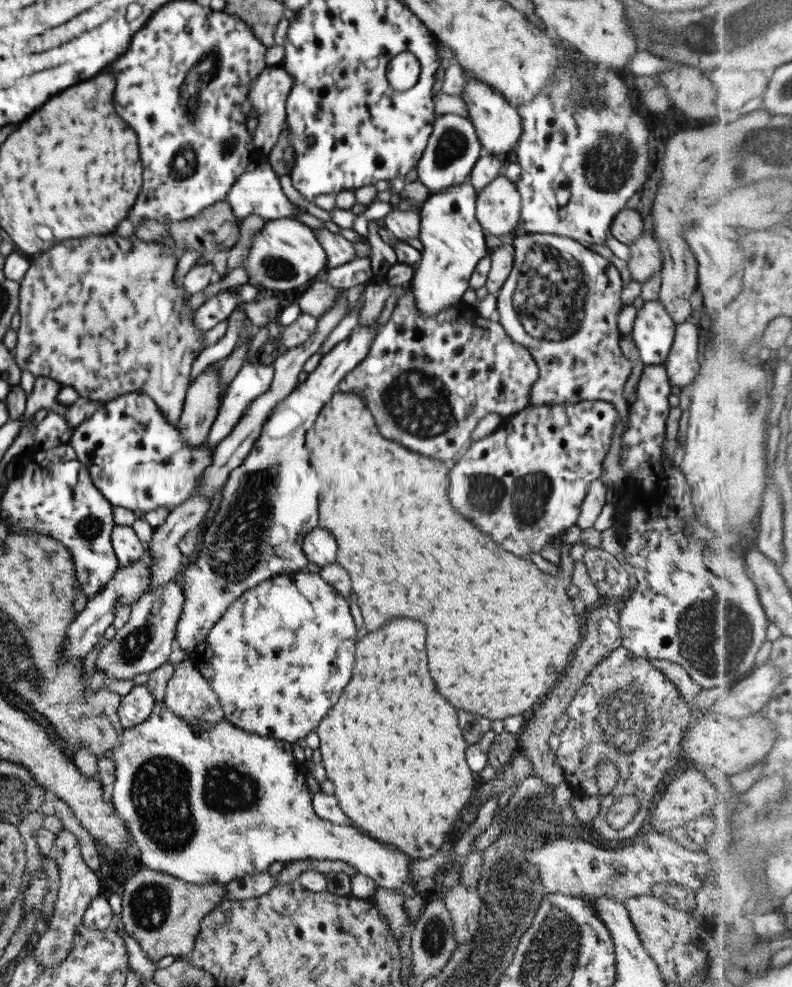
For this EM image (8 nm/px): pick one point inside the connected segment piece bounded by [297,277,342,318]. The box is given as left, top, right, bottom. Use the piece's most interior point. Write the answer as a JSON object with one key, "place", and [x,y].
{"place":[319,296]}

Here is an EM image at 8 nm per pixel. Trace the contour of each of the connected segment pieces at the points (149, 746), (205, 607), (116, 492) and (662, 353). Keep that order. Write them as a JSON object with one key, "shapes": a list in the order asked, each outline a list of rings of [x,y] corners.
{"shapes":[[[[155,704],[144,722],[131,729],[125,728],[121,731],[118,744],[112,748],[112,758],[115,771],[110,801],[119,818],[125,823],[129,835],[133,838],[133,844],[139,850],[139,859],[144,868],[164,872],[171,878],[181,879],[186,883],[209,884],[228,883],[243,875],[263,872],[275,861],[287,863],[310,858],[313,860],[341,860],[341,862],[353,866],[359,873],[373,878],[377,887],[406,892],[415,891],[413,890],[414,884],[410,884],[410,887],[407,886],[407,876],[411,876],[407,856],[398,850],[392,852],[392,850],[385,849],[379,841],[369,838],[356,827],[331,824],[314,813],[311,806],[312,794],[309,793],[307,784],[305,784],[306,774],[303,763],[293,758],[291,744],[288,742],[245,732],[225,719],[221,719],[219,724],[205,723],[195,728],[189,722],[176,718],[163,704]]],[[[371,322],[368,326],[356,324],[345,340],[333,345],[319,359],[315,370],[307,374],[305,380],[297,384],[279,404],[273,406],[262,424],[253,448],[249,449],[243,462],[227,475],[222,486],[219,508],[197,546],[197,559],[189,563],[182,575],[183,585],[179,586],[184,602],[175,625],[174,640],[185,655],[192,653],[194,647],[205,639],[209,629],[225,613],[229,604],[248,589],[283,573],[304,570],[309,562],[301,552],[301,543],[303,537],[317,526],[318,491],[321,485],[316,472],[309,466],[304,443],[305,432],[313,424],[321,408],[330,402],[331,395],[337,392],[341,379],[365,358],[377,331],[377,322]]],[[[125,392],[113,400],[104,402],[101,407],[84,419],[77,427],[71,428],[68,445],[73,448],[77,460],[86,466],[95,488],[101,492],[111,506],[127,508],[142,514],[155,510],[157,506],[171,511],[189,500],[193,490],[199,490],[199,482],[204,470],[211,464],[214,448],[207,441],[197,447],[185,448],[183,437],[176,425],[171,425],[161,409],[143,392]]],[[[657,300],[644,301],[631,325],[634,354],[644,366],[662,365],[673,342],[675,321]]]]}

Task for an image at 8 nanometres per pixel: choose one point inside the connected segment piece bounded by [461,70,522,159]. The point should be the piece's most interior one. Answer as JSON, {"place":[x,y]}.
{"place":[497,125]}

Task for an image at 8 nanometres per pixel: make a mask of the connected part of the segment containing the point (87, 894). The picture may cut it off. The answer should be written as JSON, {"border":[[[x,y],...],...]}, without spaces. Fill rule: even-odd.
{"border":[[[61,829],[55,834],[50,856],[55,860],[58,868],[59,888],[53,902],[53,913],[47,920],[47,924],[45,923],[47,930],[43,935],[38,936],[35,946],[30,948],[37,964],[47,968],[61,963],[69,954],[73,933],[82,922],[83,912],[99,892],[99,878],[83,862],[77,838],[69,830]]]}

